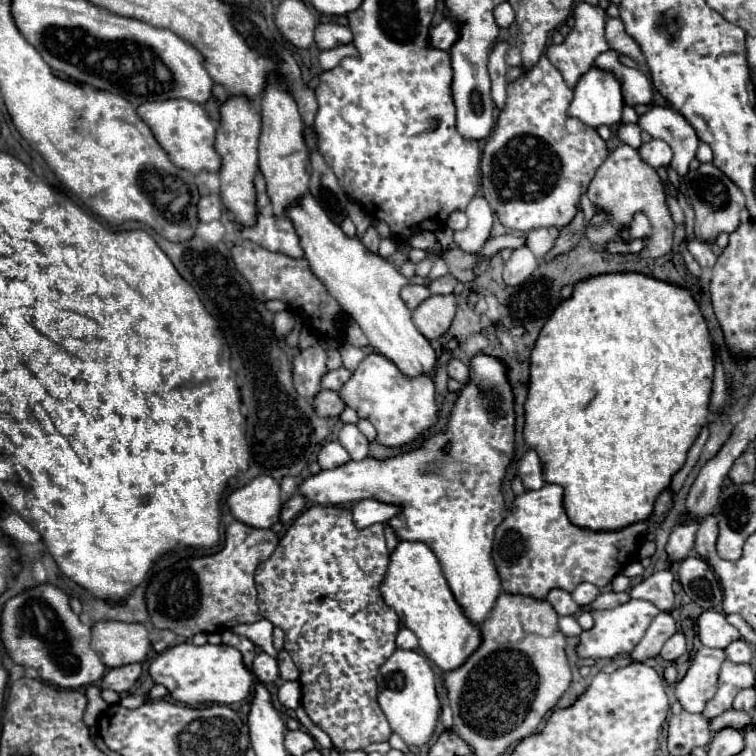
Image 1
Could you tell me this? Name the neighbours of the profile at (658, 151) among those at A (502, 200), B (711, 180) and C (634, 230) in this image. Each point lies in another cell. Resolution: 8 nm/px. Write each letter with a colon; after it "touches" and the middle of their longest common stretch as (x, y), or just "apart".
A: apart
B: apart
C: apart

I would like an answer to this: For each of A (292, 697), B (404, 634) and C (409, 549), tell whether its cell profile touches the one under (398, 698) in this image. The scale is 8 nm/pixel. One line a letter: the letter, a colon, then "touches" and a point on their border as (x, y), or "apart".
A: apart
B: touches (407, 649)
C: touches (425, 656)

